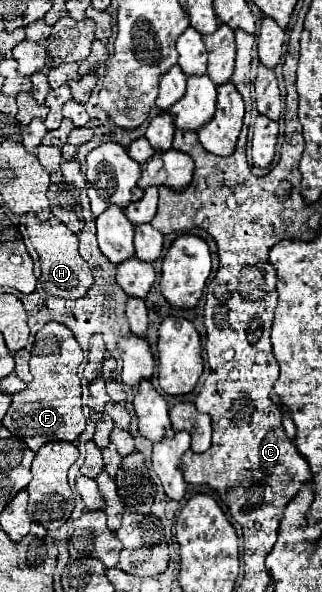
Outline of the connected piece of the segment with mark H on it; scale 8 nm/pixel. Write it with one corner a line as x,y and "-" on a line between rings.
33,213
27,215
27,233
29,233
31,245
35,247
41,259
41,279
39,281
45,293
63,297
63,299
83,297
89,291
89,287
93,285
93,275
77,251
77,235
67,225
63,225
57,217
39,221
39,217

